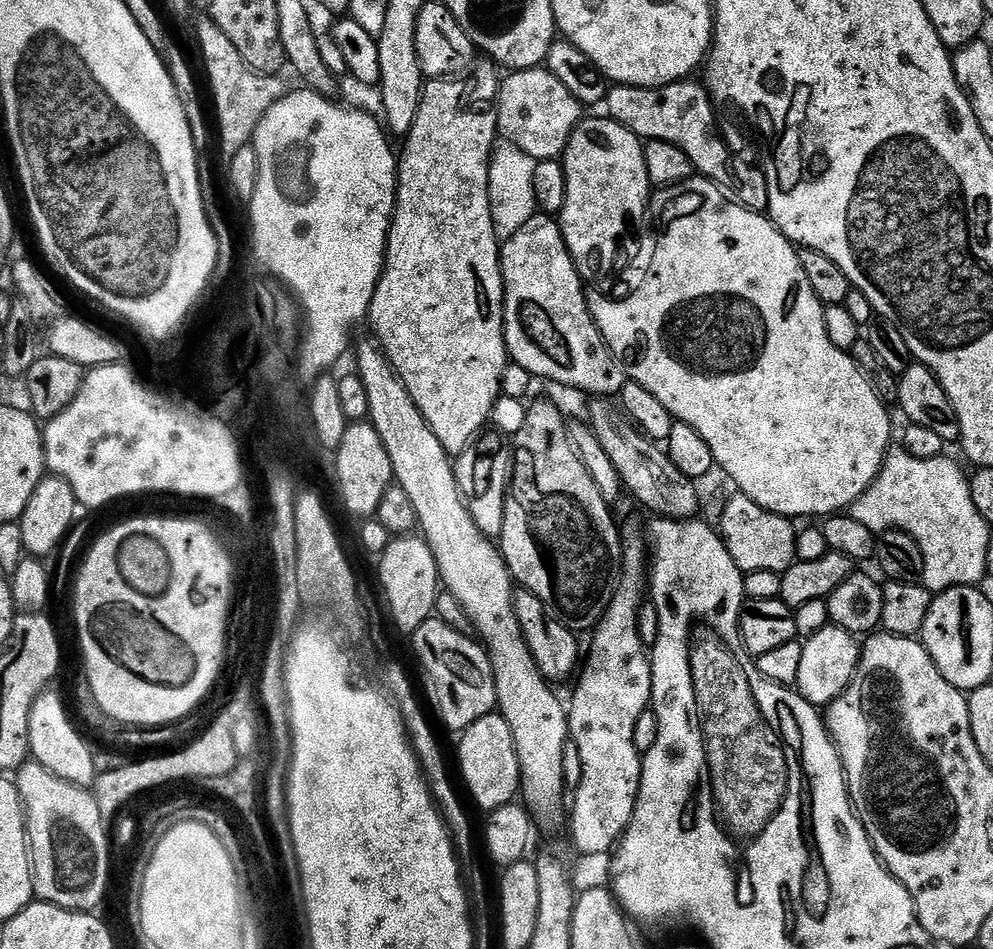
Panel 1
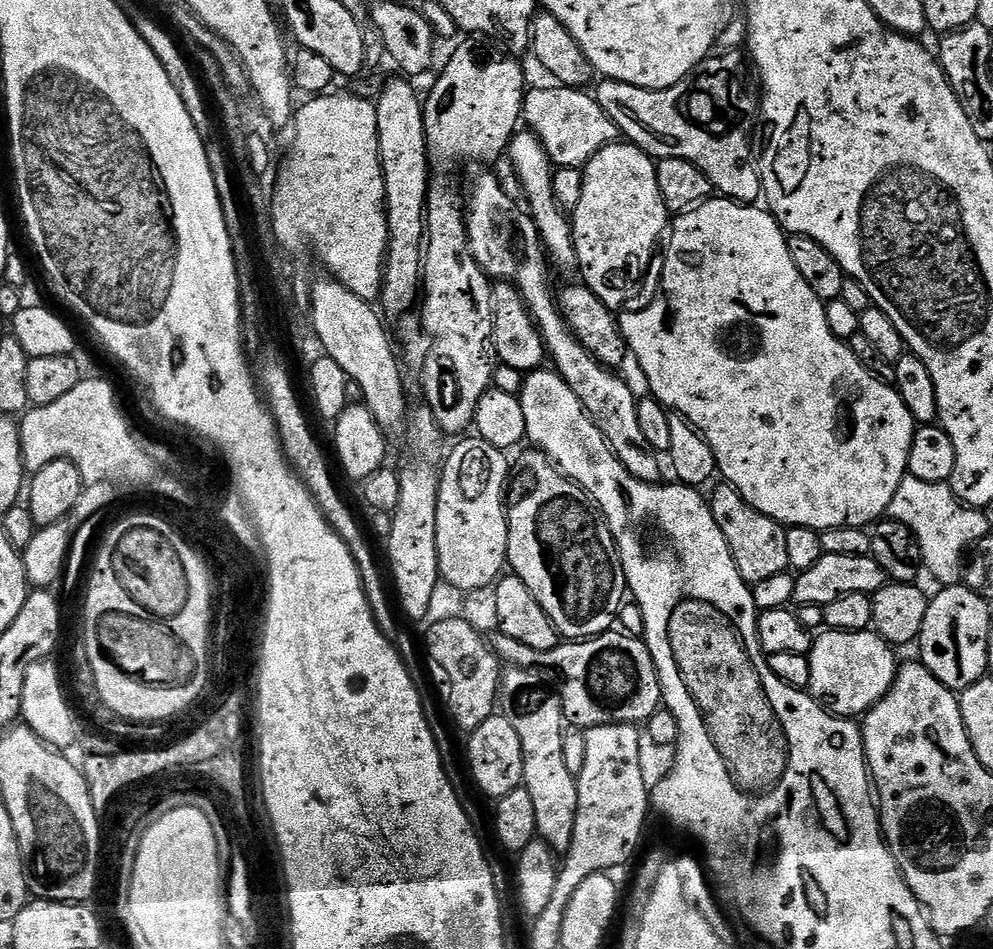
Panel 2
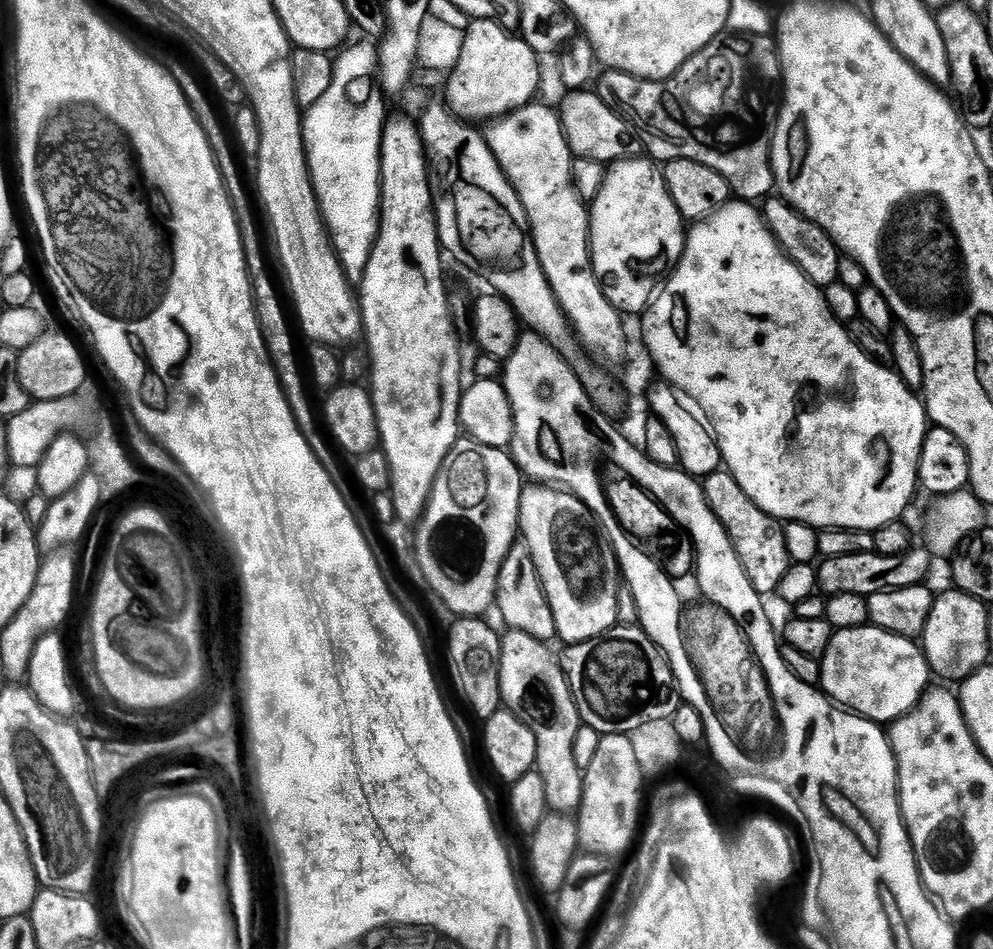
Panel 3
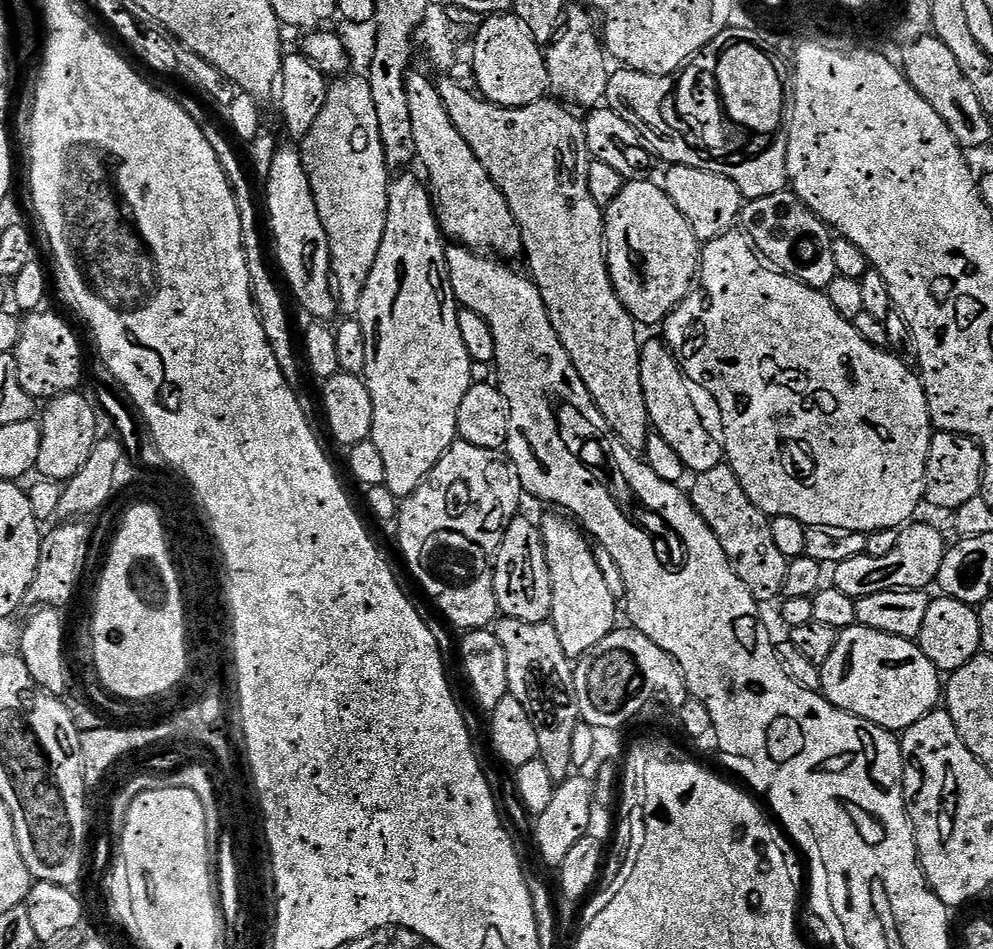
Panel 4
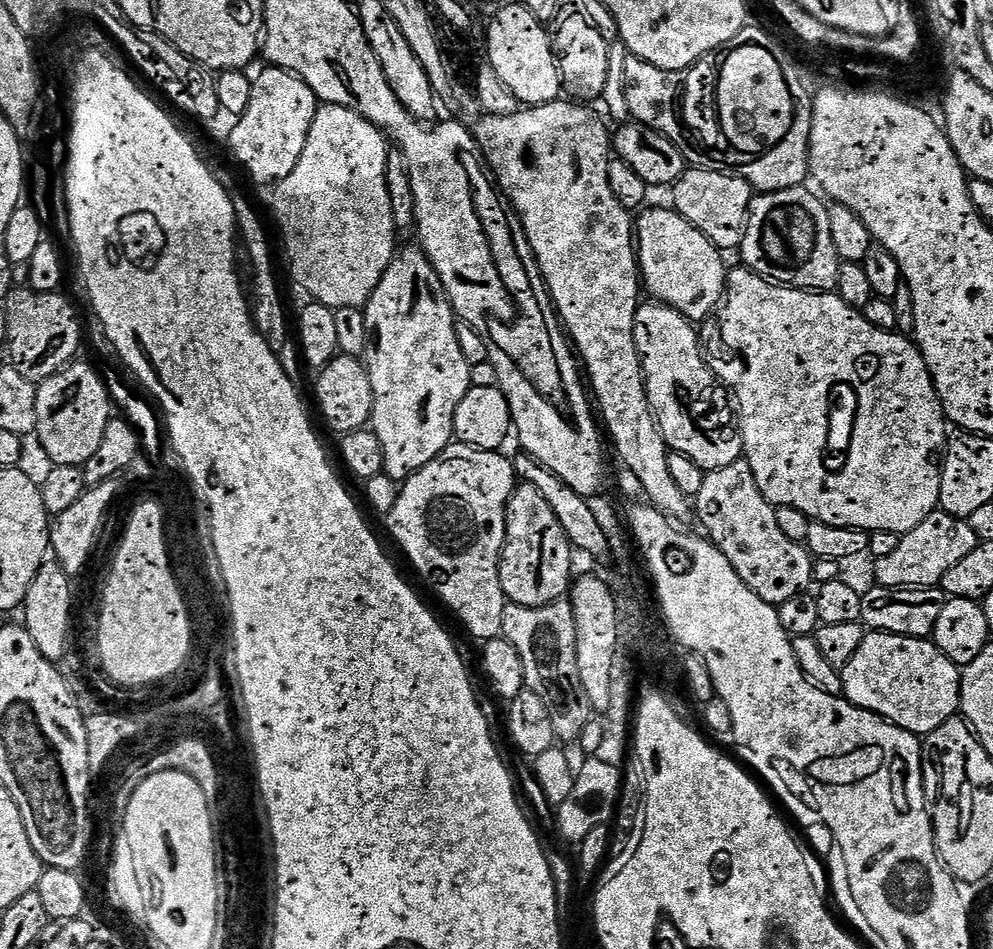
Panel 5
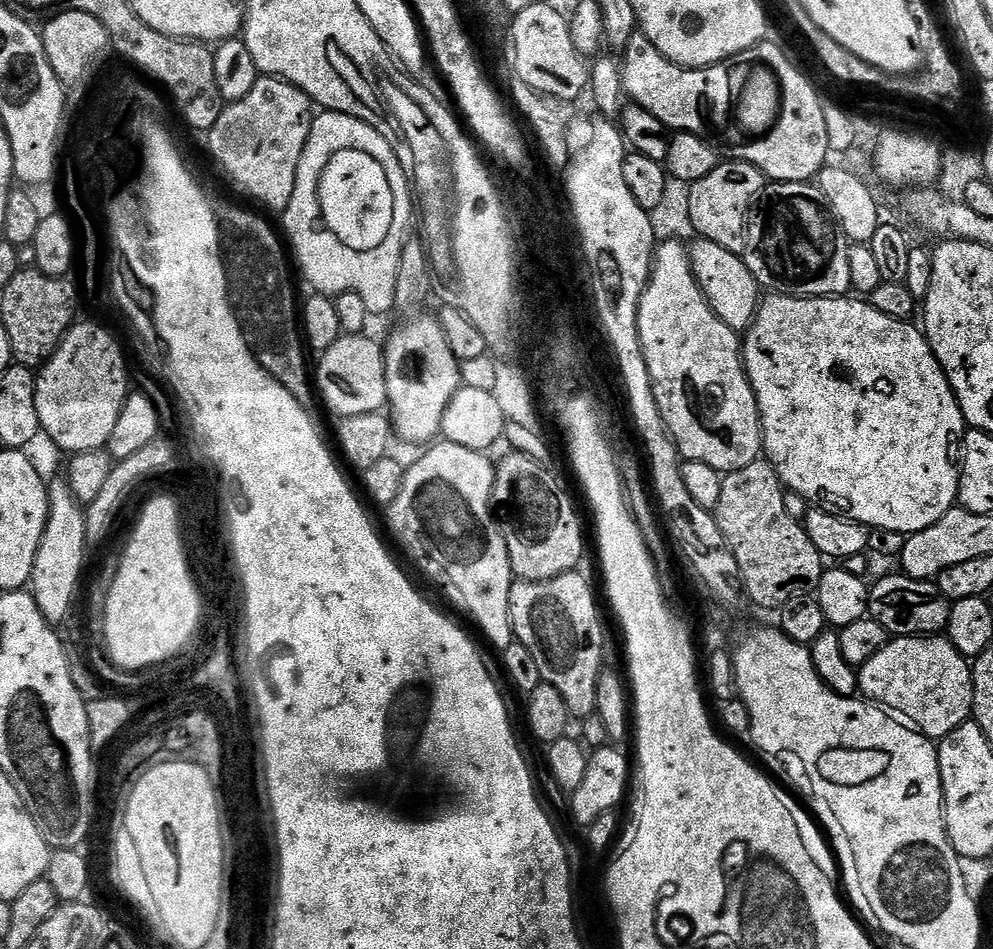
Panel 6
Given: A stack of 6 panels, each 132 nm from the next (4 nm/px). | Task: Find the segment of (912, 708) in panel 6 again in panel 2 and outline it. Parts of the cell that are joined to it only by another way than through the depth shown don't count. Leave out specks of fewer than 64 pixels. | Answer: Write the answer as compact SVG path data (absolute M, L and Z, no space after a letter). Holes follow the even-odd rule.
M831 630L821 631L813 639L812 651L808 653L810 670L807 691L819 704L824 705L833 716L845 718L860 718L869 712L875 704L892 688L898 671L898 659L894 653L893 645L875 631L865 630L862 632L834 632Z

